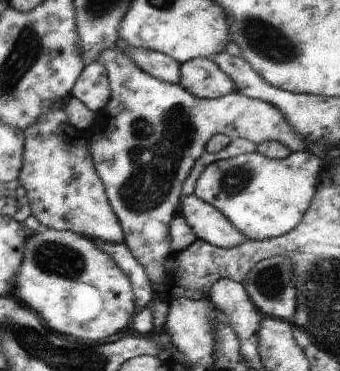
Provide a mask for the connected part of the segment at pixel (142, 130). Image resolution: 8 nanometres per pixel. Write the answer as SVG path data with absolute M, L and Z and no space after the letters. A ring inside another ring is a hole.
M119 44L103 50L97 62L103 64L107 70L110 84L108 103L113 101L113 110L117 114L109 116L103 136L88 135L87 139L90 141L93 158L97 158L96 170L101 170L101 180L105 186L109 186L109 198L113 198L113 210L117 210L119 225L123 228L124 244L144 267L153 286L159 286L167 278L165 260L173 253L168 227L179 213L185 178L189 176L201 154L207 150L207 145L215 134L225 134L230 137L230 141L245 138L256 146L263 142L279 142L291 152L305 151L306 143L295 128L289 126L283 112L272 103L248 98L239 91L220 98L198 98L179 84L161 82L146 74L129 56L127 49Z

